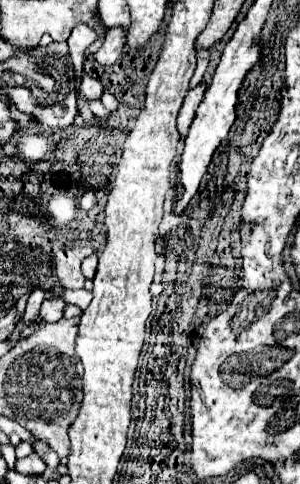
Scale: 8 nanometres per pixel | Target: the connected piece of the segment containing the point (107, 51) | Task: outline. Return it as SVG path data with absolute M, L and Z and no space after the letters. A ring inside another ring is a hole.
M111 29L111 31L107 31L105 43L103 43L103 47L93 55L93 59L95 59L99 65L113 65L113 63L121 57L123 45L125 45L125 41L123 41L123 31Z

